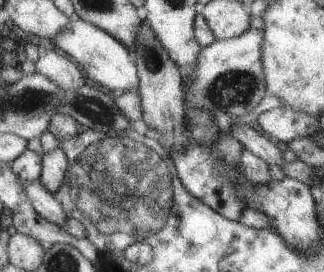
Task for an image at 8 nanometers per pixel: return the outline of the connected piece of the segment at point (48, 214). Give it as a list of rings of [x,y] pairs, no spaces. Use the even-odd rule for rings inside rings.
[[[26,180],[23,184],[34,209],[44,219],[66,230],[66,220],[68,217],[58,198],[52,195],[38,180]]]

